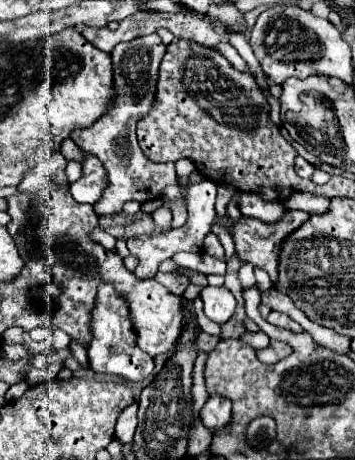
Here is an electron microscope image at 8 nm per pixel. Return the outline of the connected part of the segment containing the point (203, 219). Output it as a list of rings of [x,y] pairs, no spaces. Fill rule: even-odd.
[[[203,181],[199,185],[193,185],[193,189],[189,191],[191,197],[189,197],[189,219],[183,227],[177,227],[177,229],[169,229],[161,235],[135,235],[127,241],[129,245],[129,251],[131,255],[135,255],[139,259],[139,265],[135,269],[135,275],[141,277],[141,279],[147,279],[147,277],[153,277],[157,273],[157,265],[165,259],[169,259],[175,251],[201,251],[203,249],[203,237],[211,231],[211,225],[215,223],[217,219],[217,213],[215,213],[215,197],[217,197],[217,187],[211,183],[211,181]]]

